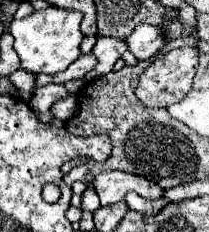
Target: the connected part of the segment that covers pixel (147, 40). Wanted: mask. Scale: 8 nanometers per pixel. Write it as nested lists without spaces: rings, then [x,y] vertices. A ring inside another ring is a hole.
[[[143,23],[127,37],[127,43],[129,43],[129,51],[137,59],[151,59],[167,43],[167,37],[163,37],[163,29],[159,25]]]

